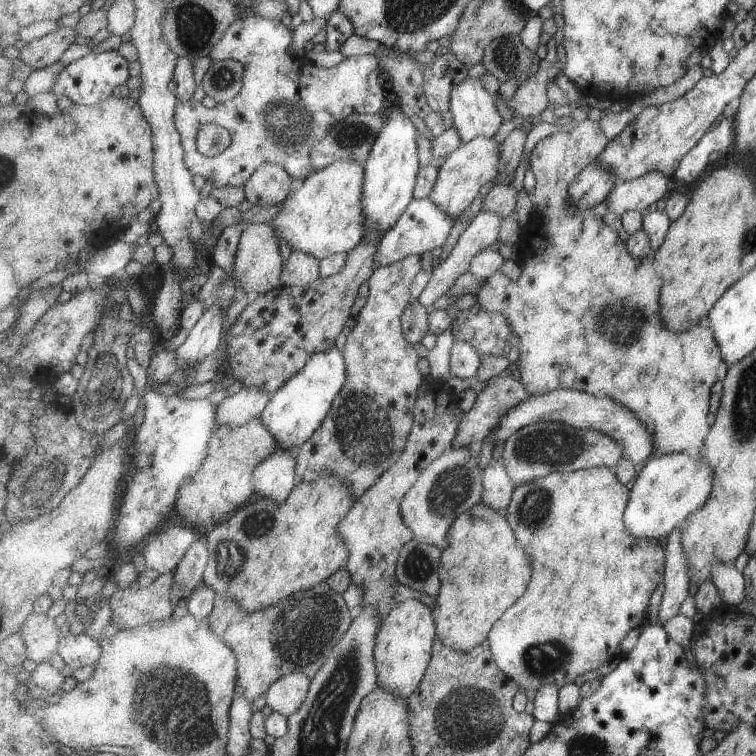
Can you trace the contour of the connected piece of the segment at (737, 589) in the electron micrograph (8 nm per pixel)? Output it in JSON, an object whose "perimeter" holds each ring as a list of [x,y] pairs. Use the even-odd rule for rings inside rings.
{"perimeter":[[[716,563],[712,569],[711,581],[718,588],[725,604],[739,606],[746,599],[747,579],[735,565]]]}

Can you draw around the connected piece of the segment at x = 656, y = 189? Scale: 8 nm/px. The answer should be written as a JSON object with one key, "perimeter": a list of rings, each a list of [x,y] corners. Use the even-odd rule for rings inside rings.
{"perimeter":[[[653,171],[615,186],[604,203],[608,206],[608,211],[621,217],[629,211],[646,213],[654,209],[655,202],[665,199],[669,192],[669,182],[671,180],[668,176]]]}

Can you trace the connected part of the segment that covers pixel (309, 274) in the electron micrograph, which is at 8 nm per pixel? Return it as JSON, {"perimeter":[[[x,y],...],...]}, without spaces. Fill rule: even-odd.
{"perimeter":[[[292,251],[281,275],[281,286],[303,289],[320,277],[320,260],[316,256]]]}

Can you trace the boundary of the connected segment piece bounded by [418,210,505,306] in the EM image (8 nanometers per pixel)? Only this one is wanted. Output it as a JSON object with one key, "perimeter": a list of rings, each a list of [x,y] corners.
{"perimeter":[[[481,210],[476,214],[468,224],[468,227],[459,236],[450,255],[445,260],[441,260],[437,267],[432,271],[432,277],[429,284],[418,298],[423,306],[431,306],[431,304],[435,304],[441,296],[447,295],[447,292],[451,290],[451,286],[455,284],[455,280],[457,280],[459,276],[463,276],[465,272],[470,272],[473,258],[480,252],[483,252],[486,248],[493,246],[495,242],[499,242],[498,238],[504,220],[505,219],[502,216],[489,211]]]}

